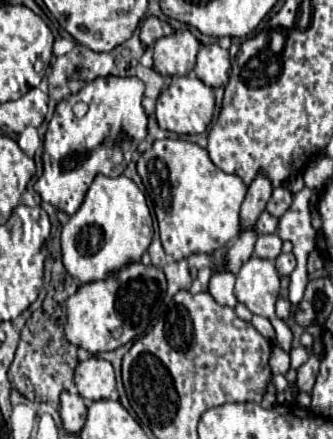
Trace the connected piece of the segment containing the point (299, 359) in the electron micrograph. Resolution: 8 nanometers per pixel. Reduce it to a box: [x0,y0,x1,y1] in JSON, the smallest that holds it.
[290,346,308,368]

